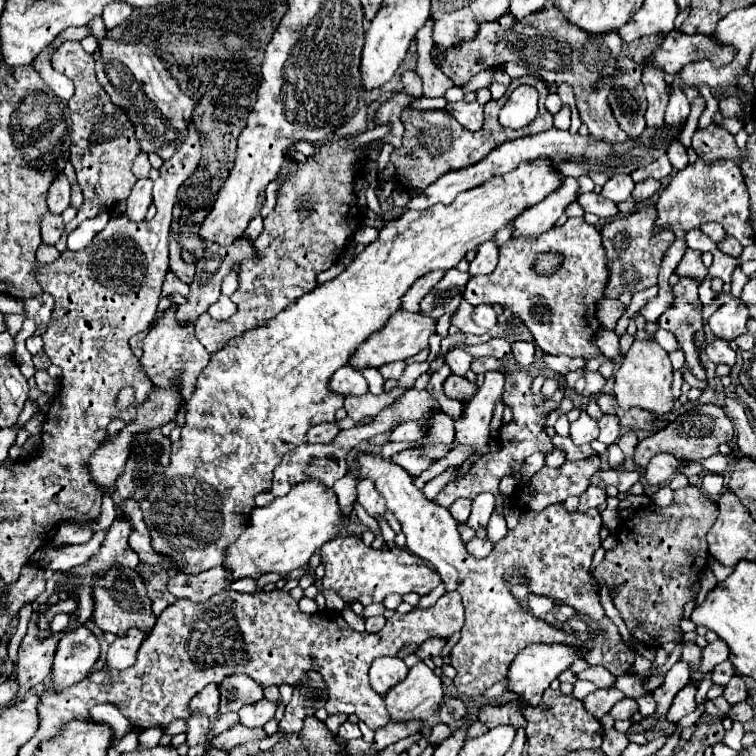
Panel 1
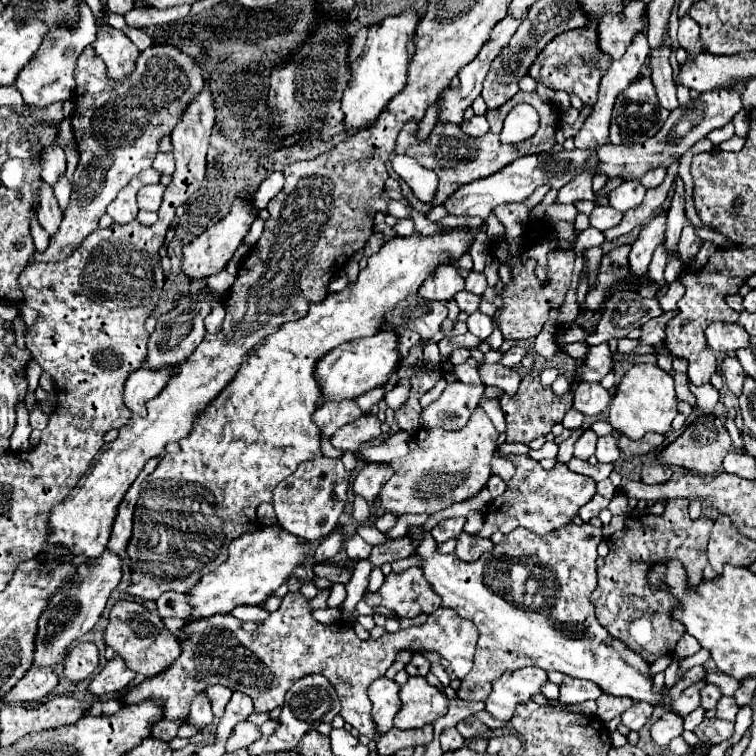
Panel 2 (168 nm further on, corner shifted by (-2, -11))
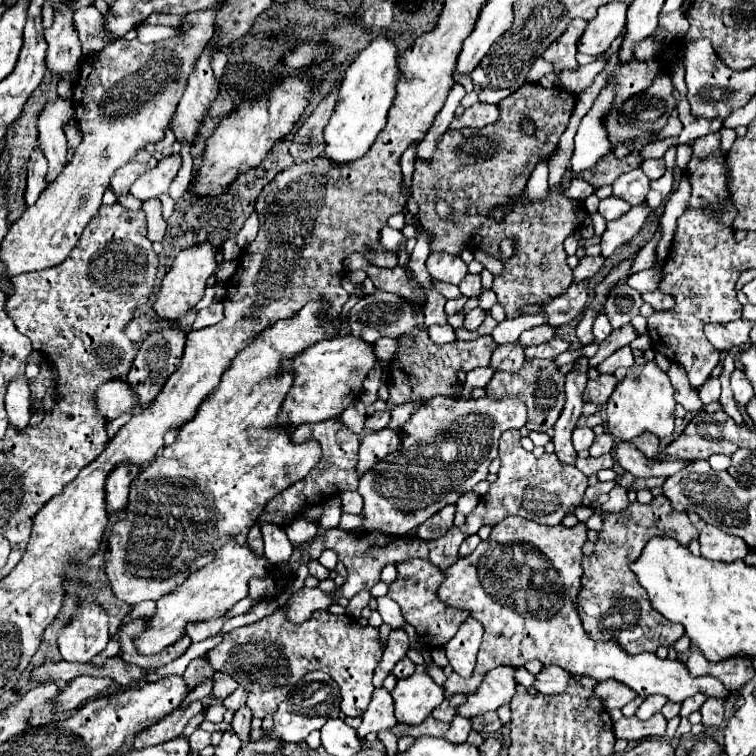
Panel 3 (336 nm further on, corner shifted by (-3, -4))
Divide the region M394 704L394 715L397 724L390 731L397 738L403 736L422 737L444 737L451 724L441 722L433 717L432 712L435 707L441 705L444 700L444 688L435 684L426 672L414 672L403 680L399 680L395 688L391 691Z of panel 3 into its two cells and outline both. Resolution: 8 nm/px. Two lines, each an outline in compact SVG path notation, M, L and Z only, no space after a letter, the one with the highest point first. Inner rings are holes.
M414 672L399 680L391 691L394 715L398 723L419 725L444 700L444 688L435 684L426 672Z
M433 715L427 716L427 719L420 722L419 725L408 725L397 723L394 728L390 728L390 731L395 734L397 738L403 736L413 736L413 738L422 737L444 737L451 724L447 722L441 722L433 717Z

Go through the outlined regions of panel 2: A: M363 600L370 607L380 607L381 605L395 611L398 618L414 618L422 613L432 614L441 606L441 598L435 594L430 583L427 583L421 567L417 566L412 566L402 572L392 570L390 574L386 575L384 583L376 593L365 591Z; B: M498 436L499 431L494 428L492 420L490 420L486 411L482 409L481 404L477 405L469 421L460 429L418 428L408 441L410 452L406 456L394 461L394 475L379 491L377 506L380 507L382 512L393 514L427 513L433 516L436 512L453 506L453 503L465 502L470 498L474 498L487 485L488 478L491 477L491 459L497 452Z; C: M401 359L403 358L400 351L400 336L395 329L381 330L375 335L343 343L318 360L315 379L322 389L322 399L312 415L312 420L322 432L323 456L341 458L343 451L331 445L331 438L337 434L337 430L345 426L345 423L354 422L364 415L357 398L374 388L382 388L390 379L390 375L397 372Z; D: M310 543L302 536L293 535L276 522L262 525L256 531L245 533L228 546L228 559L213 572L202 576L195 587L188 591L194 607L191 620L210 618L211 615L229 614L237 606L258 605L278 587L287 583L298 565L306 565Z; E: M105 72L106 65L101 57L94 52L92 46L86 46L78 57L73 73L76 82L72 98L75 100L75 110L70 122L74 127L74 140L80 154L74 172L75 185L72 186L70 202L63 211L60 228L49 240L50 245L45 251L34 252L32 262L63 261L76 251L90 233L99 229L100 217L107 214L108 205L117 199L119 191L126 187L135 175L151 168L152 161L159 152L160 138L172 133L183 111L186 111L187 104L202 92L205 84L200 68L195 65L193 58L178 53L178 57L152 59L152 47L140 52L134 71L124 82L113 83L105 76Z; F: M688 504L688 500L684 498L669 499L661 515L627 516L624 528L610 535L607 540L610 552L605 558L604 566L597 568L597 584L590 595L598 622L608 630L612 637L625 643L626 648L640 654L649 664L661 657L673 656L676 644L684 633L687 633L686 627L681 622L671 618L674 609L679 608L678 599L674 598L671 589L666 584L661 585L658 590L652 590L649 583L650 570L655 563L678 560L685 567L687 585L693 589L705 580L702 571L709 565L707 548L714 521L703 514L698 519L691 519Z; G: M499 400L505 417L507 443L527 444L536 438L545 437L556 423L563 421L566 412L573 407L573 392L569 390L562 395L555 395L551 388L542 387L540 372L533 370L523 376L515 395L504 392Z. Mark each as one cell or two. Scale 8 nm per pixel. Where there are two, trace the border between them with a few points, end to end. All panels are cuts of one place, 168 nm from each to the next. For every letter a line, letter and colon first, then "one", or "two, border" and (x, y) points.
A: one
B: one
C: two, border (356, 398), (344, 398), (342, 400), (327, 399), (319, 404)
D: one
E: one
F: one
G: one

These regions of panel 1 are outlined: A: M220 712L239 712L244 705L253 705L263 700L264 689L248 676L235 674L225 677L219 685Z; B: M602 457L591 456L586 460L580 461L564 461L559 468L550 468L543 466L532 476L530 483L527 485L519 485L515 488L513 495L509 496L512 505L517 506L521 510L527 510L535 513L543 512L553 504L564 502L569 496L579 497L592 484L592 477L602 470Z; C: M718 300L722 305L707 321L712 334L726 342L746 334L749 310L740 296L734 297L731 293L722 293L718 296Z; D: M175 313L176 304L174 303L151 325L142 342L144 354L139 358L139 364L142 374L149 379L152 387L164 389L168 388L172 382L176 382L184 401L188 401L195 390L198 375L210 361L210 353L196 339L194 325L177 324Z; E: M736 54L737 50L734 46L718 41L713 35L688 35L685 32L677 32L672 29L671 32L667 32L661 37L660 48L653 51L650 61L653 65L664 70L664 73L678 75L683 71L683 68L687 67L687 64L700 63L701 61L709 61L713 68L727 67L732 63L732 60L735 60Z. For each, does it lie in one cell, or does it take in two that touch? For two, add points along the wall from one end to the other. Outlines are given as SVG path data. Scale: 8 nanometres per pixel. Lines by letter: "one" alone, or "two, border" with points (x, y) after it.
A: one
B: one
C: one
D: one
E: one

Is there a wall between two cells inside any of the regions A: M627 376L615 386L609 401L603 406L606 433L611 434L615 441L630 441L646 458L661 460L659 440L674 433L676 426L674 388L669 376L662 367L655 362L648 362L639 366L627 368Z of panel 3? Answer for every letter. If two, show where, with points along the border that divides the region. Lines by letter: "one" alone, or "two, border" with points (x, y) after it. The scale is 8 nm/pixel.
A: two, border (660, 438), (654, 433), (645, 431), (636, 435), (630, 441)

